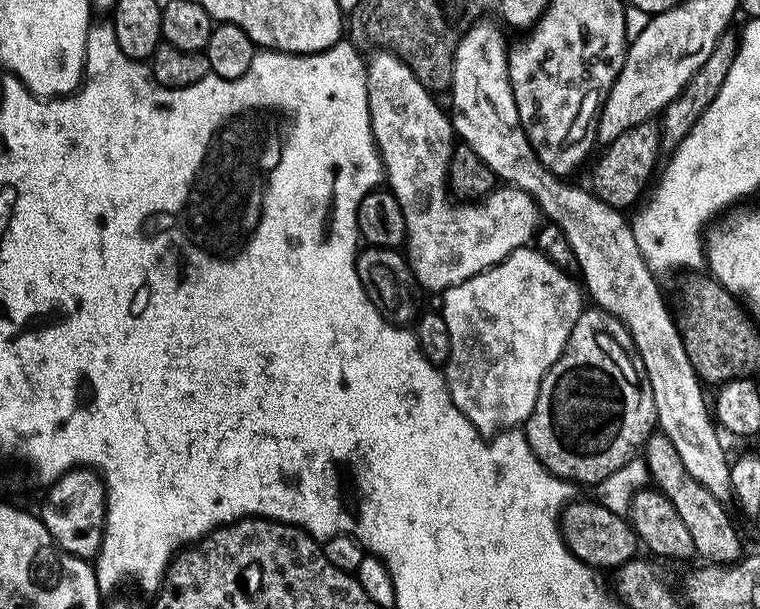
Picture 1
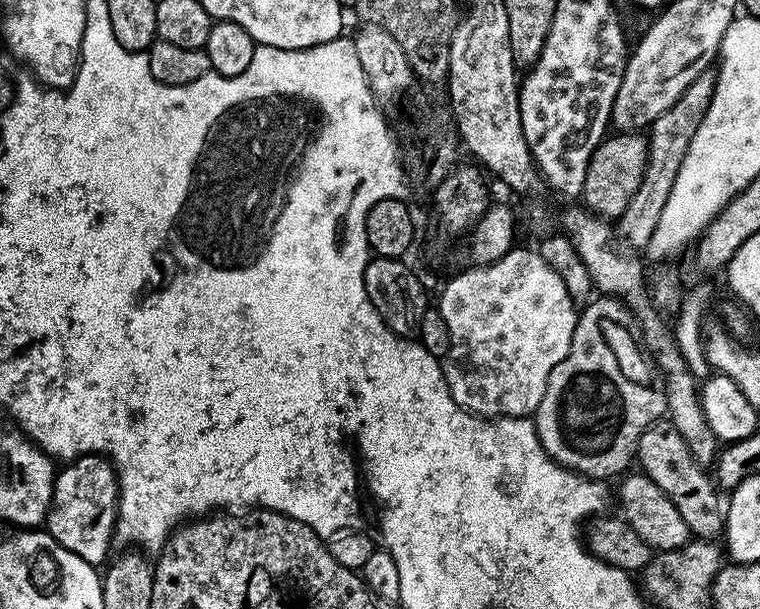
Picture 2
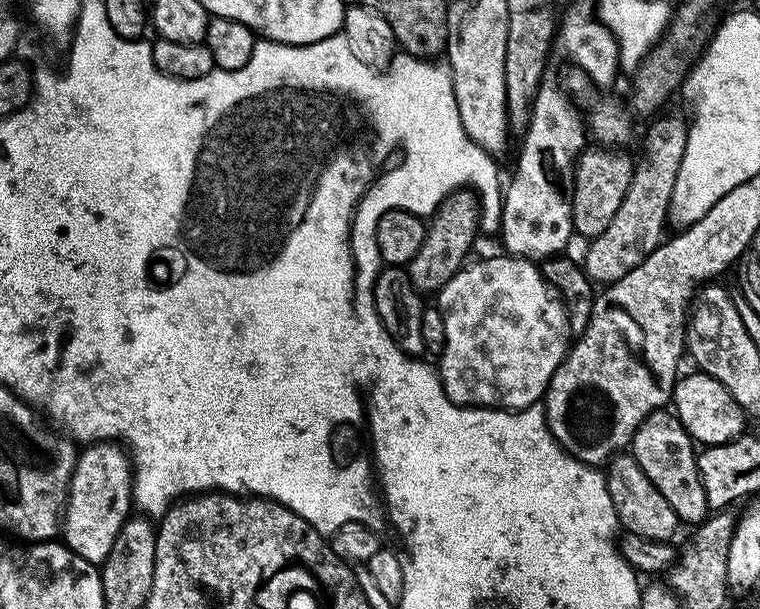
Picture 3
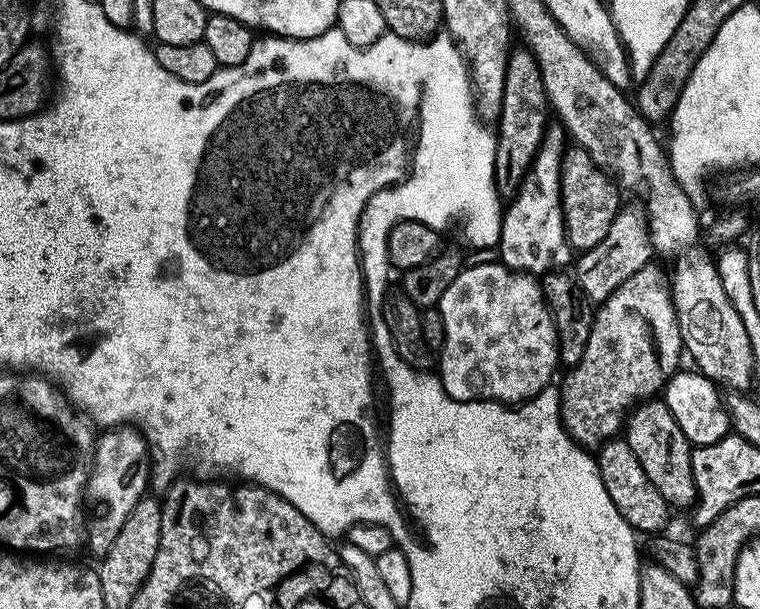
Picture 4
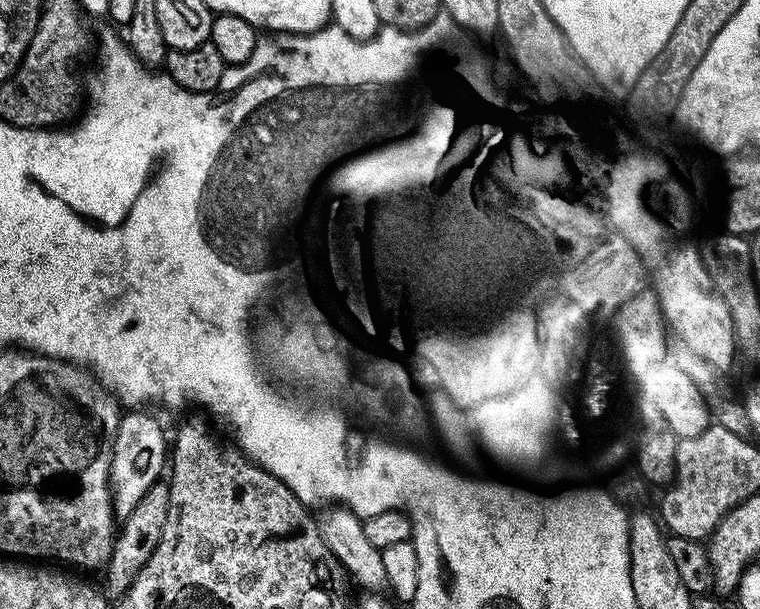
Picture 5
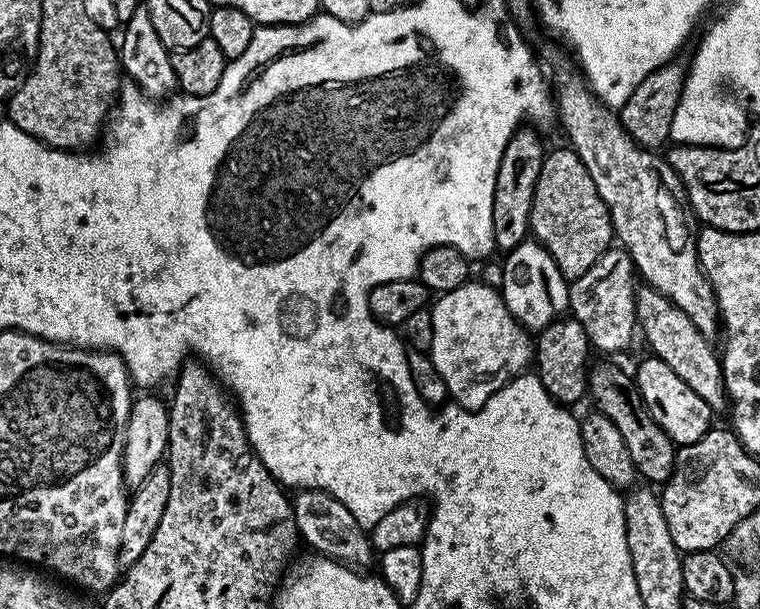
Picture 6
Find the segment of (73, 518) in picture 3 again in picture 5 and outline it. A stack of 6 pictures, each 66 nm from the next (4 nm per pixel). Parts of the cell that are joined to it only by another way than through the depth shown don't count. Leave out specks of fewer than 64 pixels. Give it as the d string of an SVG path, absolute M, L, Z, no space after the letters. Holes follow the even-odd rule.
M128 410L123 413L116 427L116 436L112 439L112 455L109 462L107 476L108 489L112 496L112 515L117 521L122 522L130 518L134 506L144 497L146 490L154 486L161 479L160 476L166 472L166 457L170 452L170 440L164 437L164 428L148 413L148 410Z

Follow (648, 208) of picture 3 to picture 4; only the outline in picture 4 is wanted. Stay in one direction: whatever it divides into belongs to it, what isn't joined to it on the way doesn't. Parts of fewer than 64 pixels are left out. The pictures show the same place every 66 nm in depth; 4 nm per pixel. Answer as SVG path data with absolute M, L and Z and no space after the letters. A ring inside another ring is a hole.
M624 206L614 218L602 242L585 251L575 261L574 275L589 301L603 302L610 298L628 278L646 267L653 256L652 236L648 233L648 218L645 209Z

